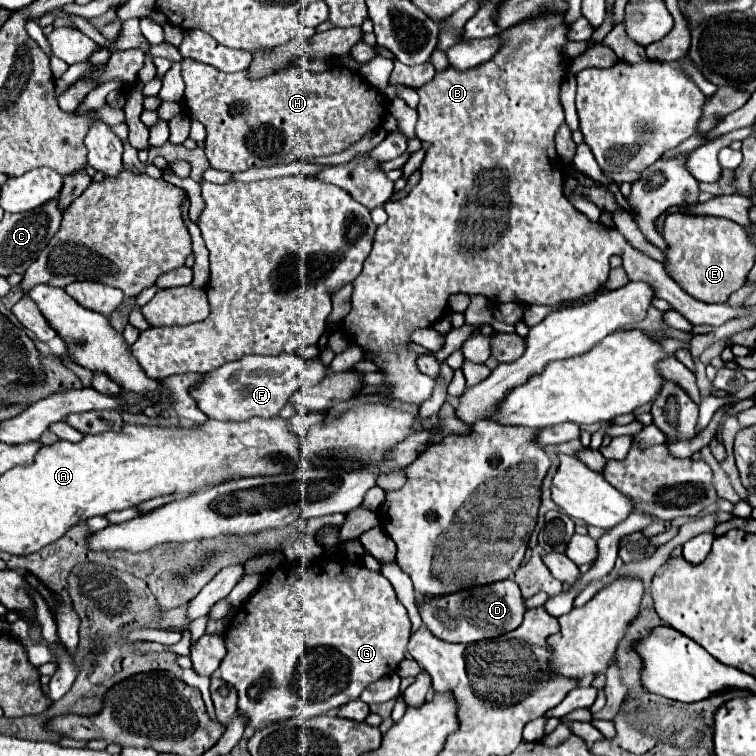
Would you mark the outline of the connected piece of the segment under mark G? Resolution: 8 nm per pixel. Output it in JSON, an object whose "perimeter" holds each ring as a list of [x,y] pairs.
{"perimeter":[[[309,562],[301,566],[275,570],[269,578],[265,578],[257,594],[253,594],[243,604],[243,610],[237,610],[237,614],[231,618],[227,628],[227,656],[219,666],[219,674],[225,682],[237,688],[239,692],[237,714],[247,716],[247,726],[259,728],[263,722],[279,722],[285,718],[313,718],[313,716],[327,714],[333,708],[339,708],[339,704],[347,704],[349,700],[359,698],[359,694],[367,684],[379,680],[381,676],[397,672],[399,662],[405,658],[409,636],[411,636],[411,620],[407,616],[407,610],[399,602],[391,582],[381,572],[369,570],[363,564],[355,564],[355,562]]]}

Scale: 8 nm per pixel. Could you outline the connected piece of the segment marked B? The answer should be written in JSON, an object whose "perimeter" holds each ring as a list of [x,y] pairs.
{"perimeter":[[[547,12],[545,16],[537,16],[537,18],[527,18],[507,30],[501,30],[499,36],[501,36],[501,48],[499,52],[489,60],[489,62],[483,62],[479,66],[475,66],[473,70],[467,70],[467,72],[455,72],[453,68],[447,68],[439,74],[435,74],[435,78],[427,84],[423,84],[417,92],[421,96],[421,102],[417,106],[417,112],[419,112],[419,120],[417,120],[417,138],[419,140],[429,140],[431,142],[431,148],[427,150],[425,158],[423,158],[423,164],[421,164],[421,180],[419,184],[409,192],[409,196],[405,196],[403,200],[391,200],[385,204],[385,210],[387,210],[387,216],[389,220],[377,228],[375,232],[375,242],[373,242],[373,250],[371,254],[367,256],[365,264],[363,264],[363,270],[361,274],[353,280],[353,298],[351,298],[351,312],[345,316],[345,328],[351,336],[351,340],[355,344],[359,344],[363,348],[365,354],[377,354],[373,360],[383,368],[383,372],[387,374],[387,386],[391,388],[387,392],[389,398],[397,398],[401,402],[411,402],[411,404],[421,404],[423,400],[427,400],[433,392],[433,386],[435,386],[435,380],[431,376],[425,376],[417,370],[415,366],[415,358],[417,354],[407,350],[405,344],[409,342],[409,334],[415,330],[415,328],[429,328],[433,324],[433,320],[439,320],[445,312],[445,306],[447,306],[447,298],[451,294],[457,294],[457,292],[465,292],[465,294],[483,294],[487,296],[493,304],[501,304],[501,302],[517,302],[517,304],[523,304],[523,306],[531,306],[531,304],[559,304],[563,300],[577,300],[585,294],[591,294],[595,292],[597,288],[601,288],[601,284],[607,282],[609,278],[609,258],[613,254],[621,256],[623,258],[623,268],[630,281],[633,282],[645,282],[645,284],[651,284],[653,292],[657,298],[663,298],[671,304],[673,310],[677,310],[679,314],[683,314],[691,324],[709,324],[709,326],[719,326],[731,318],[737,318],[737,316],[743,316],[745,314],[745,308],[739,306],[739,308],[731,308],[727,304],[707,304],[707,302],[701,302],[701,300],[695,300],[693,296],[689,296],[687,292],[683,292],[669,276],[667,272],[663,270],[663,264],[653,260],[651,256],[639,252],[637,248],[633,248],[625,238],[623,234],[617,230],[617,228],[607,228],[603,226],[601,222],[591,222],[585,214],[581,214],[577,208],[573,208],[569,204],[569,200],[565,198],[563,194],[563,176],[561,176],[561,160],[557,156],[557,150],[555,150],[555,132],[561,128],[561,124],[565,124],[565,112],[563,112],[563,106],[561,106],[561,100],[559,100],[559,92],[561,92],[561,84],[563,84],[563,76],[569,72],[569,66],[571,66],[571,60],[567,58],[565,54],[565,44],[569,42],[567,38],[569,34],[569,24],[565,22],[565,14],[553,14],[553,12]]]}

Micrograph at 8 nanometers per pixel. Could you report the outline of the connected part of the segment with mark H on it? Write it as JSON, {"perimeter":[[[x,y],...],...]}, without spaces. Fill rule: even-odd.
{"perimeter":[[[183,58],[181,60],[181,74],[183,74],[183,80],[185,80],[185,104],[187,104],[187,110],[189,110],[189,116],[195,118],[197,122],[201,122],[207,130],[207,138],[205,138],[205,154],[211,162],[211,168],[215,170],[225,170],[225,172],[243,172],[243,170],[249,170],[253,166],[257,168],[263,168],[263,166],[279,166],[279,164],[289,164],[289,162],[295,162],[295,160],[303,160],[303,158],[319,158],[319,156],[329,156],[329,154],[337,154],[337,152],[343,152],[347,148],[351,148],[353,144],[357,144],[365,134],[373,132],[373,130],[379,130],[381,124],[383,124],[383,118],[387,114],[387,98],[381,90],[373,88],[365,78],[359,76],[359,72],[355,70],[349,70],[349,68],[329,68],[325,72],[311,72],[311,70],[303,70],[303,68],[295,68],[295,66],[289,66],[289,68],[281,68],[277,72],[273,72],[271,76],[263,76],[263,78],[249,78],[247,76],[247,70],[241,70],[241,72],[231,72],[231,74],[225,74],[225,72],[219,72],[215,66],[211,64],[203,64],[203,62],[197,62],[197,60],[191,60],[191,58]]]}

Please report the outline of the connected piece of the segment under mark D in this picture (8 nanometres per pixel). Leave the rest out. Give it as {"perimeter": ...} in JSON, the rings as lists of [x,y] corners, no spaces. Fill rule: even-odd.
{"perimeter":[[[499,580],[485,586],[465,588],[455,594],[423,596],[419,600],[419,614],[429,632],[445,642],[479,642],[515,630],[523,620],[525,604],[519,586],[513,580]]]}

